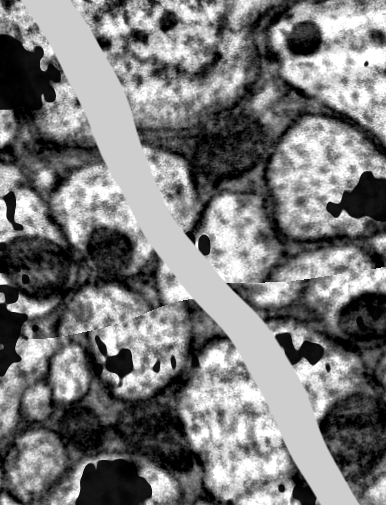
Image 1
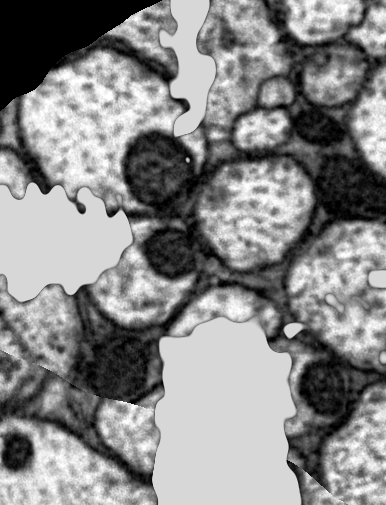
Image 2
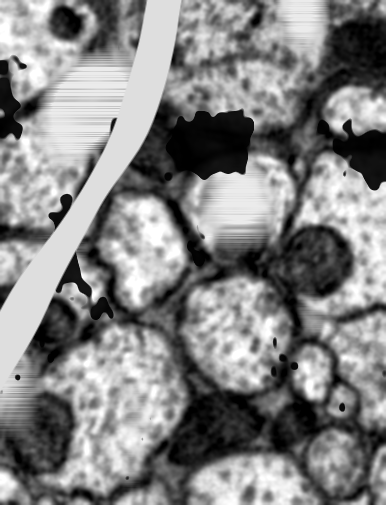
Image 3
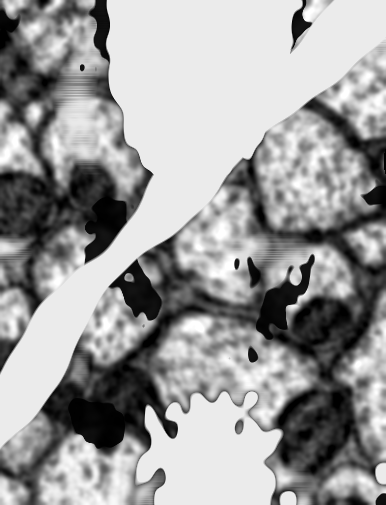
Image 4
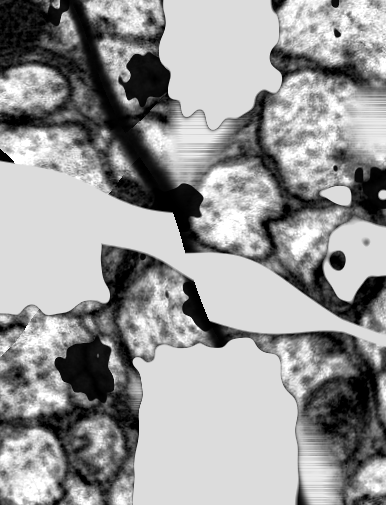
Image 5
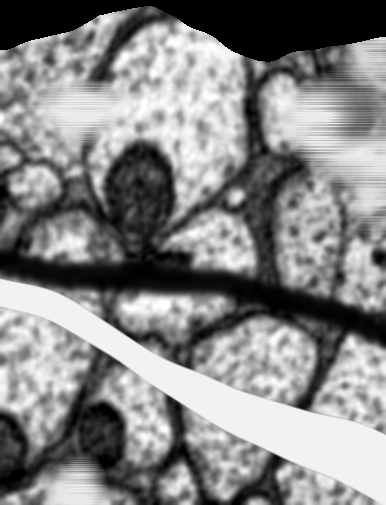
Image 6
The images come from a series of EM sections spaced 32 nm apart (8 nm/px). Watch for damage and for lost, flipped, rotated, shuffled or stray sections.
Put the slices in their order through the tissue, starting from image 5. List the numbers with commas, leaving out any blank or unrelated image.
5, 2, 3, 6, 1, 4

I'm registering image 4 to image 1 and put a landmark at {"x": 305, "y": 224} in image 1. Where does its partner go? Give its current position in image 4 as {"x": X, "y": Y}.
{"x": 284, "y": 219}

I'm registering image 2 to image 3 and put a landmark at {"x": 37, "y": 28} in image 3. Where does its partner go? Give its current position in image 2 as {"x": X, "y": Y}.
{"x": 35, "y": 481}

